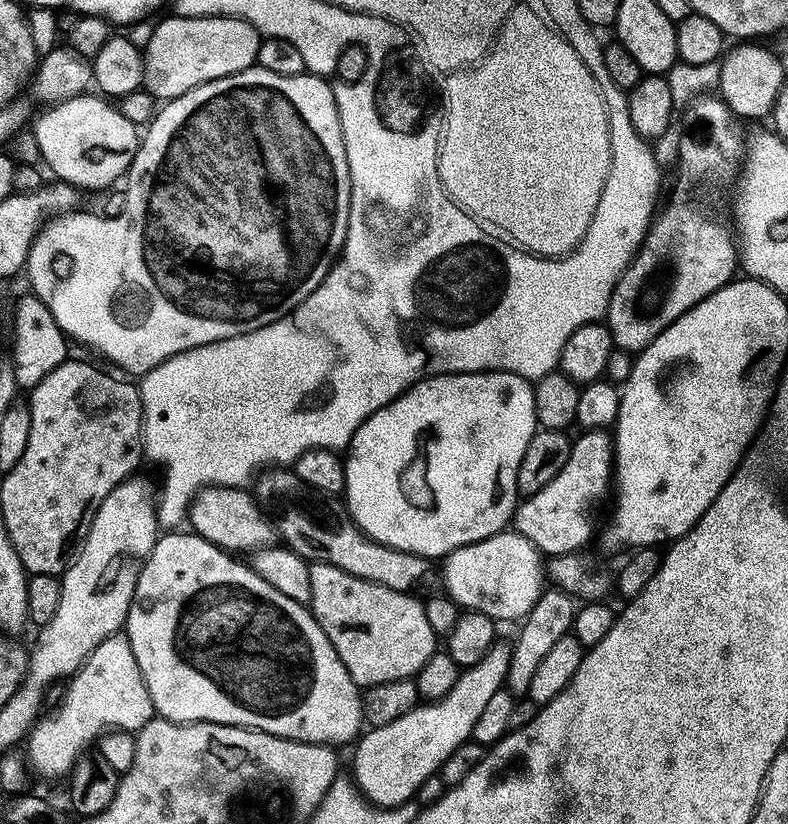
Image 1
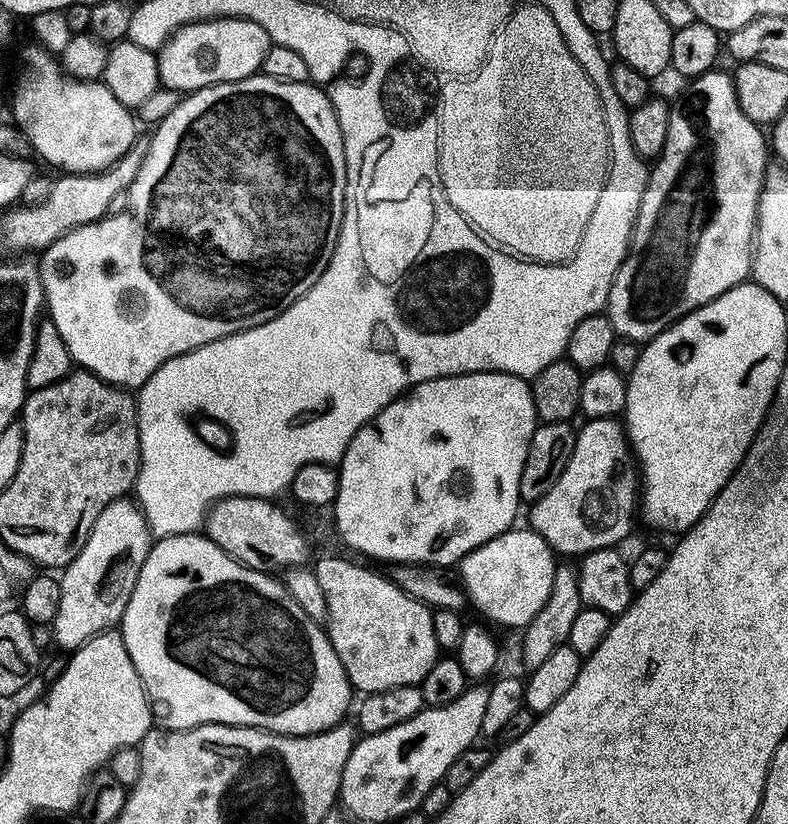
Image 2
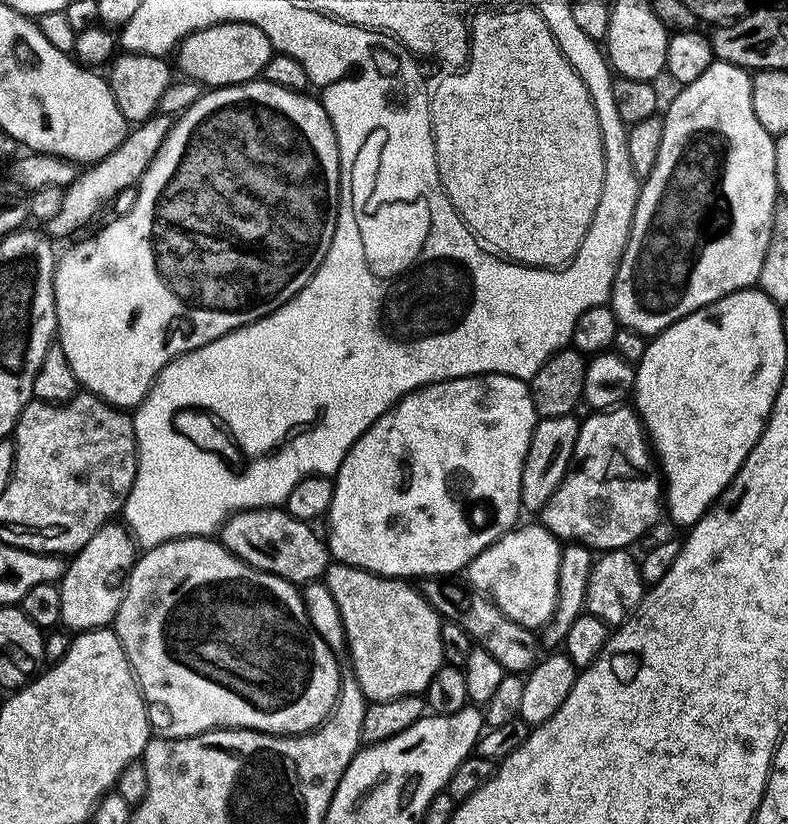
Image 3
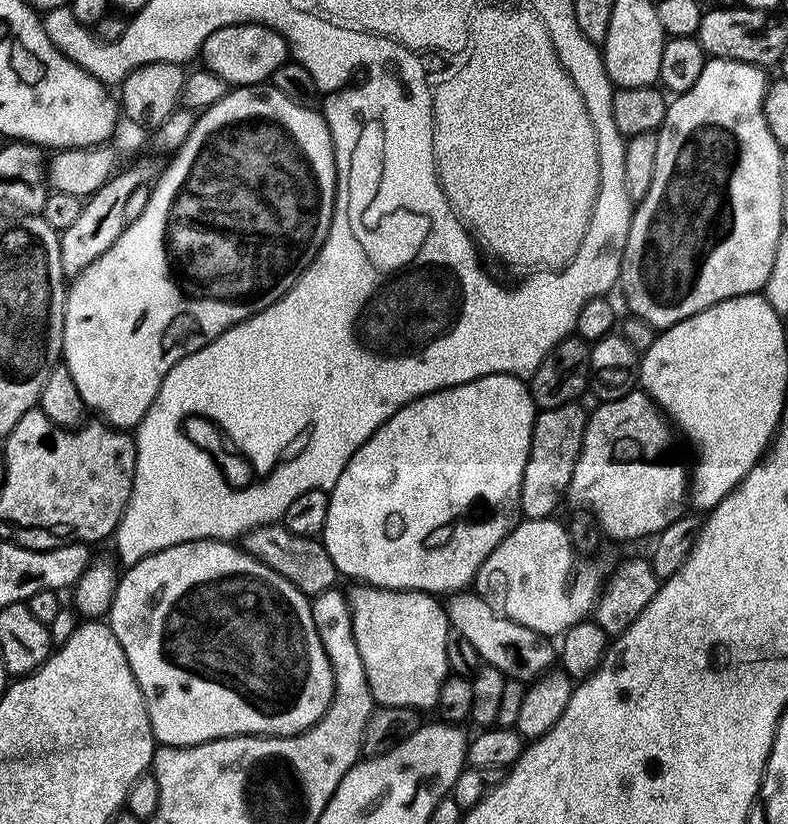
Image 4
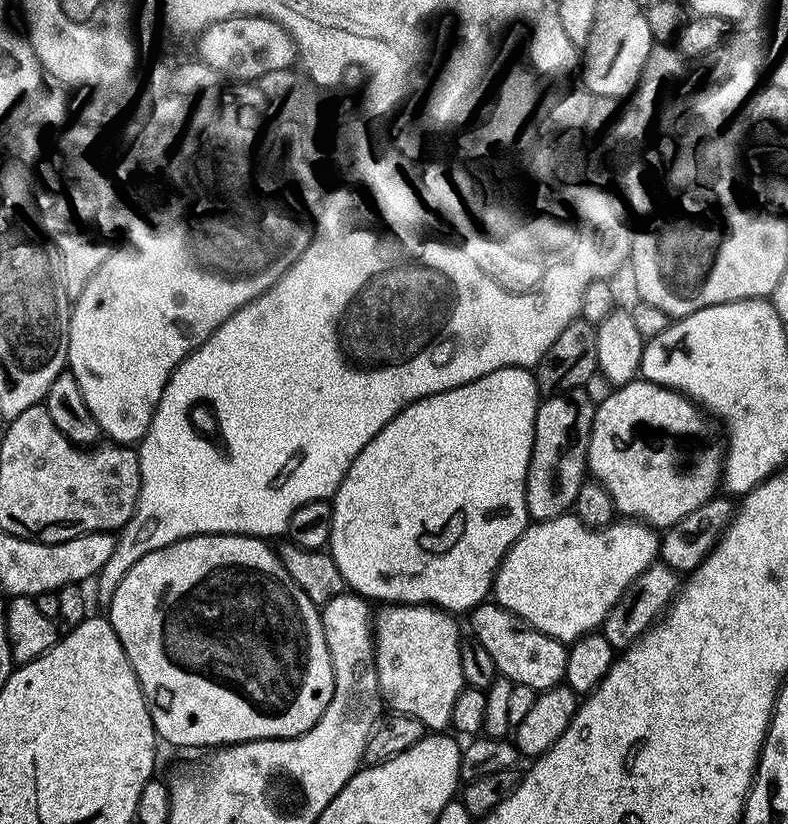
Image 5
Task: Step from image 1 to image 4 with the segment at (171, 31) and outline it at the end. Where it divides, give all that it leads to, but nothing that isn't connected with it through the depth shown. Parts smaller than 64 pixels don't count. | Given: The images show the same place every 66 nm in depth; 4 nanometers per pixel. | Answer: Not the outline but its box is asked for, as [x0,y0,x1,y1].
[202,24,289,86]

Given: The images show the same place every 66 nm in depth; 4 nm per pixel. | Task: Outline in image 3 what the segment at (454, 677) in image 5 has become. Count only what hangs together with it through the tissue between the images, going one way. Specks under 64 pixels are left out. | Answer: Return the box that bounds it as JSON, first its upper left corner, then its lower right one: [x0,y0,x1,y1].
[322,562,444,701]

